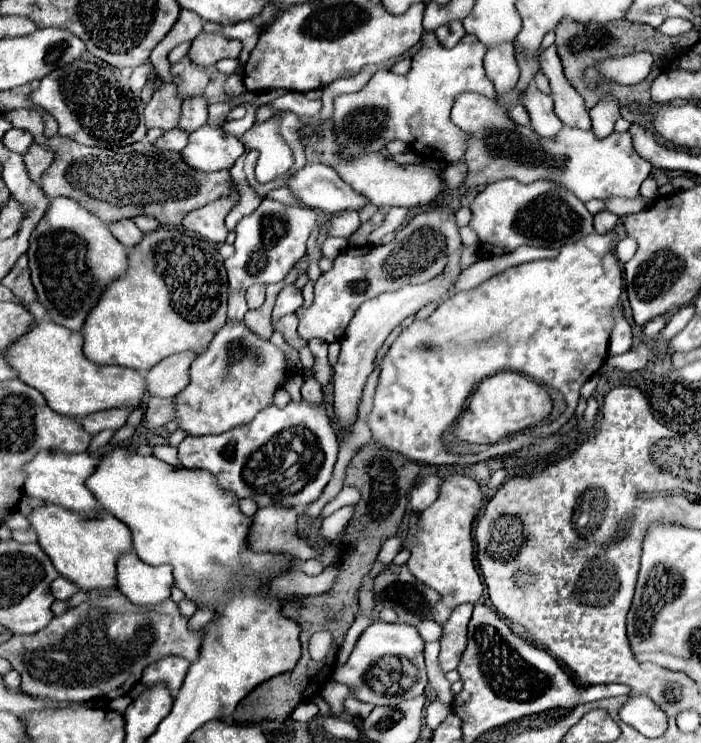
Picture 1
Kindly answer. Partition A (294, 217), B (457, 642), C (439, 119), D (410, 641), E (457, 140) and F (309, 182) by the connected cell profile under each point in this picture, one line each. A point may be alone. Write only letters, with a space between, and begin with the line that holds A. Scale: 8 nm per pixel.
A
B
C E
D
F

